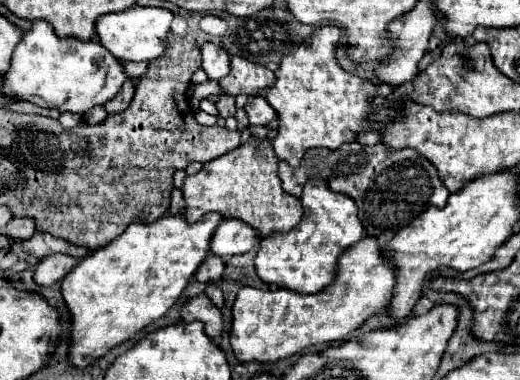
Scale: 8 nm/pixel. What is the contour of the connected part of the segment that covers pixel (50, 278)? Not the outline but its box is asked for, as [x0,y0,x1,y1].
[33,253,79,285]

